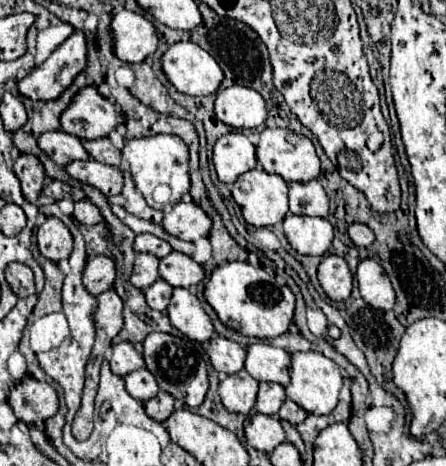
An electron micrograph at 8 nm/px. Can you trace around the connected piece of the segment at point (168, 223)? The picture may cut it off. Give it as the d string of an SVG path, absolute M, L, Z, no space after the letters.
M179 202L169 212L165 212L165 218L161 222L167 234L193 242L197 238L203 238L211 230L211 218L195 204L195 202Z

